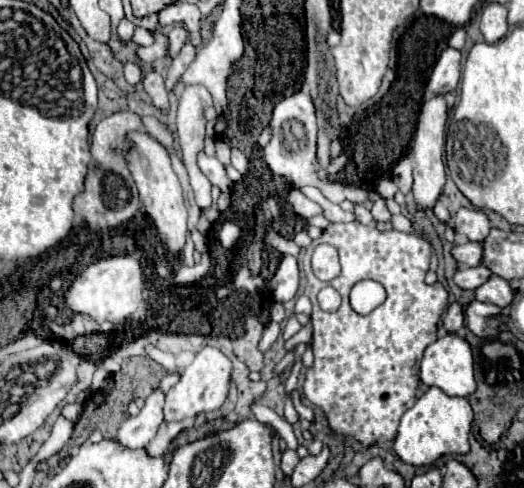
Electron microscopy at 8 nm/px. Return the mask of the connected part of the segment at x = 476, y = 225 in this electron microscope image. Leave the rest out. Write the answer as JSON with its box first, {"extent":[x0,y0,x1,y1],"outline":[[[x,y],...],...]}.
{"extent":[454,208,490,242],"outline":[[[460,208],[454,214],[454,228],[458,234],[464,234],[472,242],[482,242],[490,232],[490,220],[482,210]]]}

